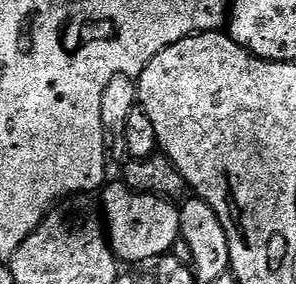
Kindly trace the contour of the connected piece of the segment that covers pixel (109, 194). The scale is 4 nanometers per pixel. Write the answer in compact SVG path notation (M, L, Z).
M122 182L116 184L108 183L102 189L101 197L103 196L103 208L101 204L101 212L105 217L106 227L109 229L109 239L111 241L111 249L114 250L116 257L120 261L128 260L131 264L139 264L142 260L154 262L160 256L168 255L172 251L171 248L180 239L179 231L179 208L176 207L170 199L161 196L150 196L144 192L134 192L132 188L128 188Z

